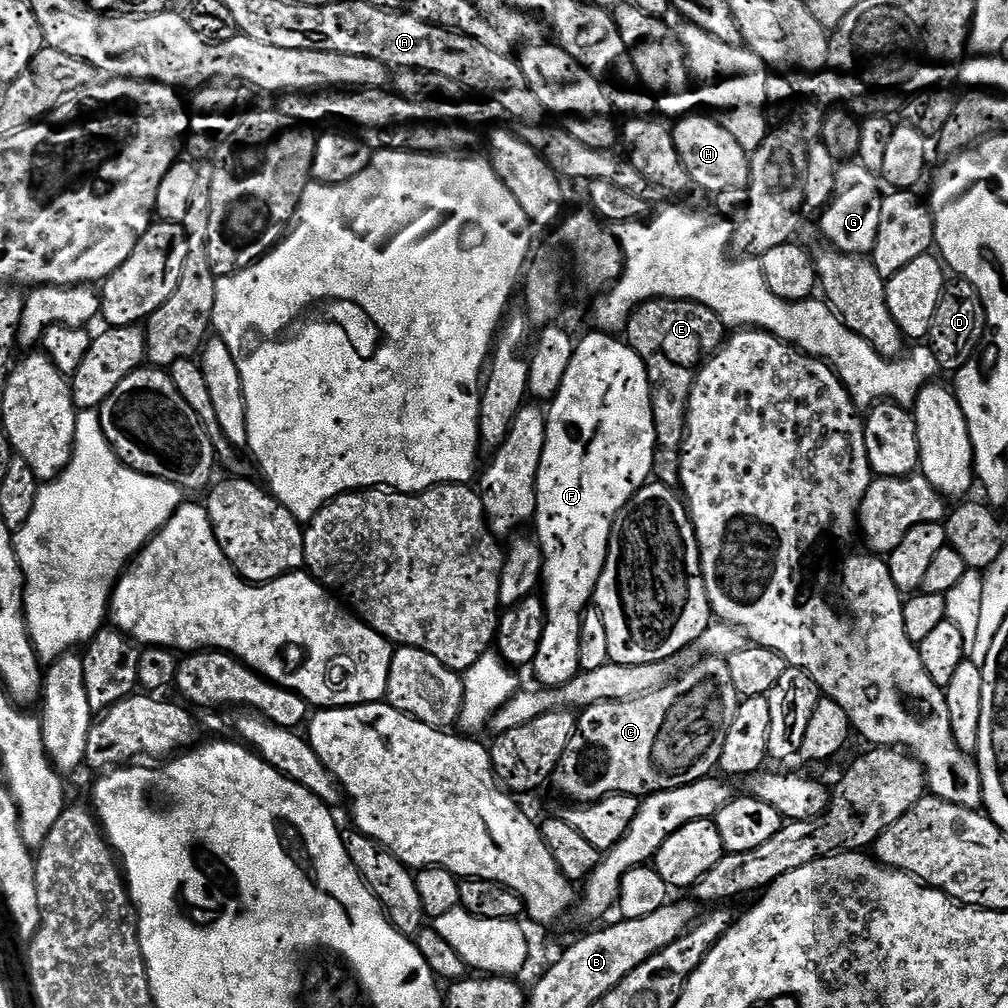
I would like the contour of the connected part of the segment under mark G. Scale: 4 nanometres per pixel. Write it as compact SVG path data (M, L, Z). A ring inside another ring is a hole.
M844 162L836 169L836 185L832 200L819 213L820 232L829 240L831 247L848 256L864 256L871 253L874 238L878 238L878 218L882 215L881 181L877 173L866 170L859 162Z

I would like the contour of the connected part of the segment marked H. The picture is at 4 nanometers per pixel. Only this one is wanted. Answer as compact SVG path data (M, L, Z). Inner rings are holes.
M696 115L679 117L672 128L672 144L676 148L676 157L690 174L693 185L697 189L705 188L709 194L735 188L747 189L750 156L744 151L744 145L736 141L736 136L730 134L727 128L720 125L719 119L711 115Z

